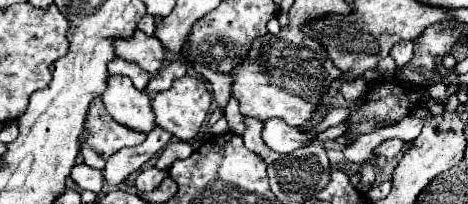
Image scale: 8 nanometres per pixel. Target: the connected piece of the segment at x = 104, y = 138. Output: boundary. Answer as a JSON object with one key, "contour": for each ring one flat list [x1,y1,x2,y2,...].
{"contour":[[97,98,89,106,81,154,83,154,87,166,101,170,105,166,107,158,111,154,115,154,119,148,137,146,145,138,147,138,147,134,135,132,127,126,113,122,113,118,109,118,101,98]]}

